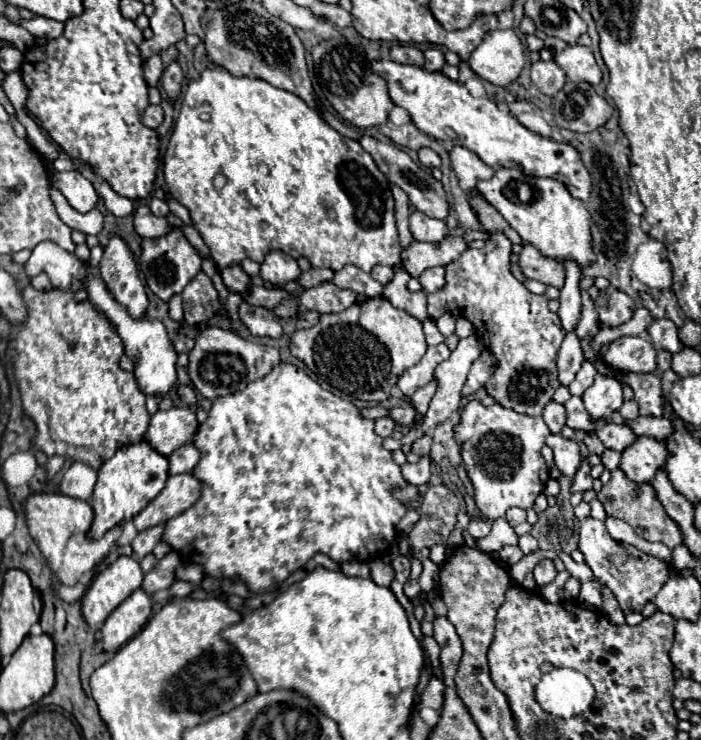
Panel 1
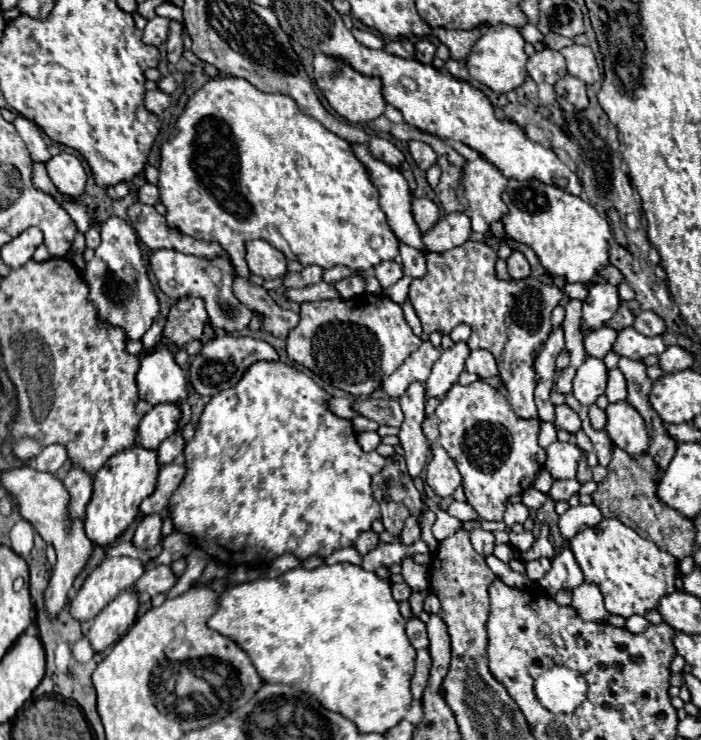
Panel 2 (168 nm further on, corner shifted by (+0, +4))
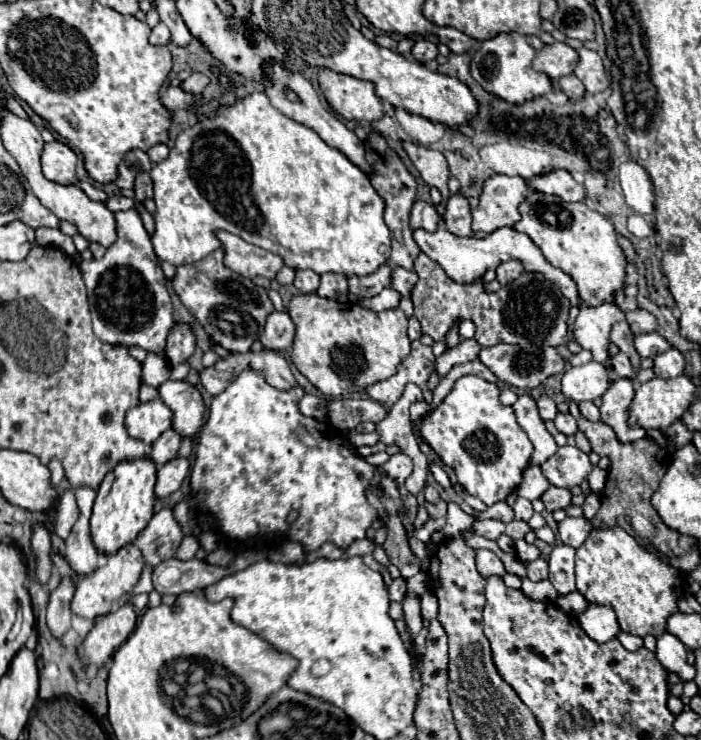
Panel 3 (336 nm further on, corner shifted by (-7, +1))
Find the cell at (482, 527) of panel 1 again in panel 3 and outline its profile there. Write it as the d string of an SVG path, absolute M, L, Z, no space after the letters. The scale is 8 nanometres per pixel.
M476 549L476 569L484 577L490 577L490 575L500 575L502 577L506 573L502 561L490 549Z

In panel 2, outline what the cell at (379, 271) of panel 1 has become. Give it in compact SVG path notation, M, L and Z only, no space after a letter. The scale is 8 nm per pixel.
M389 260L389 262L381 262L381 264L375 268L375 276L377 276L377 280L381 282L383 288L389 288L389 286L393 286L397 280L403 278L403 270L401 270L401 266L399 266L395 260Z

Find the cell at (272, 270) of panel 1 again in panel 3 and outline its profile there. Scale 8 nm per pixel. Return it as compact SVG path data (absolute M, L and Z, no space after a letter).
M220 231L218 239L222 241L226 249L226 267L236 271L242 277L254 279L254 277L268 277L274 279L278 271L284 267L284 259L276 253L270 253L262 247L246 243L242 237Z

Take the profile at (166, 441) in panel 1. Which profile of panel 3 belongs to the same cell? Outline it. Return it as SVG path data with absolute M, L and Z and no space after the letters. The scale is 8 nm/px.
M160 399L150 403L140 403L126 413L126 429L130 437L146 443L154 443L158 435L172 427L172 411Z

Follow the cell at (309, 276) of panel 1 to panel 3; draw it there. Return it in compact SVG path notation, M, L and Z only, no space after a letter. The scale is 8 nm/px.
M296 271L296 279L294 279L294 287L300 291L300 293L316 293L318 289L318 283L320 283L320 275L316 271Z

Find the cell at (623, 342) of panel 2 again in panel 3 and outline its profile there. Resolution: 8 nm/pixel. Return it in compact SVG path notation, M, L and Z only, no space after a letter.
M644 333L644 335L636 335L634 337L634 347L640 353L640 357L650 357L656 359L660 353L670 349L670 343L666 343L666 339L662 339L662 335L654 333Z

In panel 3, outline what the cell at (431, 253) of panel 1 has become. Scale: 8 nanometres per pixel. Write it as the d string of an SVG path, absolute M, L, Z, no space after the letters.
M460 193L450 195L444 213L444 229L458 237L470 237L472 235L470 223L472 223L472 215L468 201Z

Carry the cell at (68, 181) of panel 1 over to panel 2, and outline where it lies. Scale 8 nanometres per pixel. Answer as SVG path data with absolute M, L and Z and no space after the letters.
M61 152L47 160L47 174L59 192L79 198L85 188L85 170L75 154Z

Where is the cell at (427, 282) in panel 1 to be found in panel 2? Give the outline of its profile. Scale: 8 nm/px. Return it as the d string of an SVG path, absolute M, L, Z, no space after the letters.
M399 244L399 258L401 258L401 266L403 272L409 278L419 278L425 272L425 260L423 260L423 252L417 248L411 248L407 244Z

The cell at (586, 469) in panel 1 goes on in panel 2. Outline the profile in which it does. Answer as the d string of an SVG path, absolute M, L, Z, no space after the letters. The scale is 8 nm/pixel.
M555 480L553 486L551 486L551 490L547 492L547 496L553 498L555 502L559 502L559 500L569 500L573 494L579 492L579 486L581 486L581 484L579 484L577 480Z

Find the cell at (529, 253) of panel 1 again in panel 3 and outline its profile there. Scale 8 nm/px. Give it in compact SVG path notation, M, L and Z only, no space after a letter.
M512 259L512 261L506 261L506 263L500 263L500 265L498 265L498 269L496 269L496 279L500 281L500 285L508 285L508 283L512 283L514 279L518 279L522 273L524 273L522 263L518 263L516 259Z

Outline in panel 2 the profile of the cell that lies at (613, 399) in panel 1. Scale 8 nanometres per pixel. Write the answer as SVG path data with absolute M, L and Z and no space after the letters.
M587 356L585 362L577 368L573 378L573 396L581 404L593 404L605 388L607 382L607 366L599 358Z

